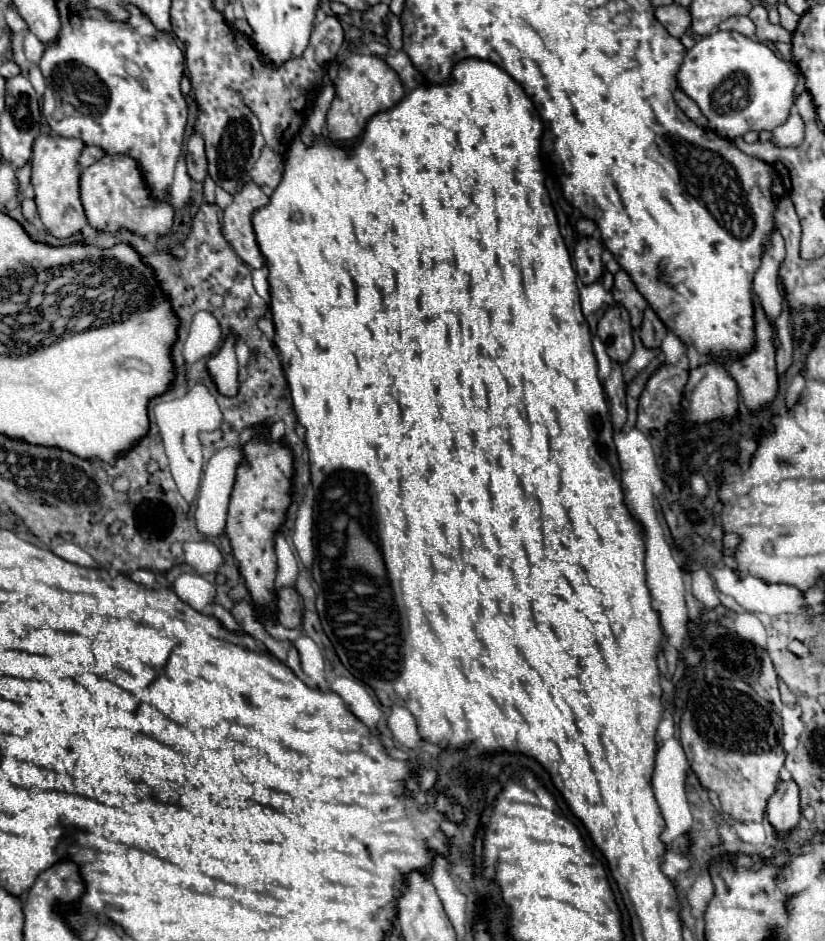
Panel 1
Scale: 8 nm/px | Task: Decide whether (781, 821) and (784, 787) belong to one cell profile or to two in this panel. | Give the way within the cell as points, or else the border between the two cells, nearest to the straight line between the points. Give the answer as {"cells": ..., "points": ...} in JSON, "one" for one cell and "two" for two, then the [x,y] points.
{"cells":"one","points":[[776,803]]}

